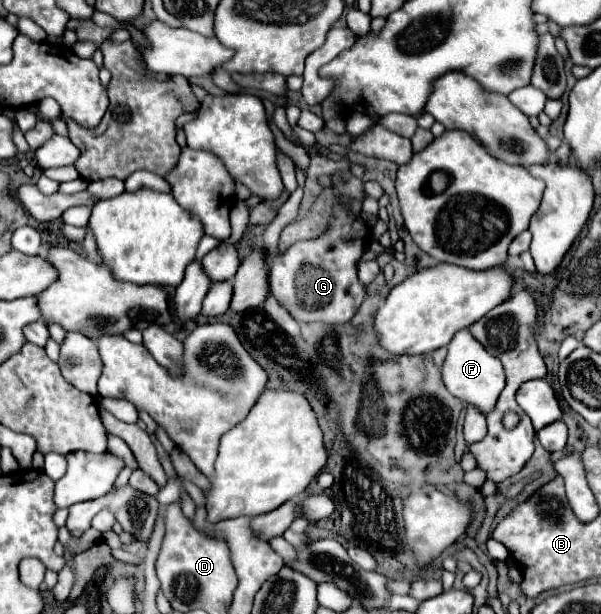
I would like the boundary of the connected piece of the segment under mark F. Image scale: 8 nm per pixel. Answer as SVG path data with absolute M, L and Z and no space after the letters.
M469 329L457 331L451 343L447 345L447 357L441 367L441 379L449 393L453 393L465 403L477 405L483 413L495 407L499 393L505 387L505 373L501 361L497 357L491 357L491 353L487 353L487 349L483 349L483 345L479 345L479 341L471 337Z

